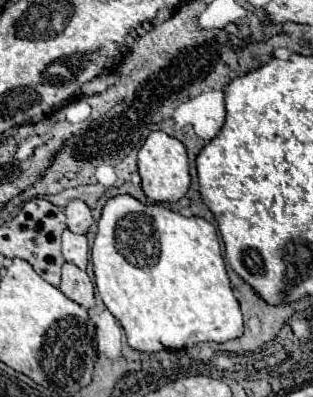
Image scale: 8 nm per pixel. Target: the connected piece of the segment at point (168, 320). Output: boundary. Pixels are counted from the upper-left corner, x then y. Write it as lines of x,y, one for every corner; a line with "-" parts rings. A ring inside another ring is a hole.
119,194
103,206
91,256
95,286
109,312
125,328
131,348
141,352
159,352
161,348
177,350
201,342
227,342
243,334
243,314
225,270
217,230
205,218
187,218
157,202
143,204
129,194

